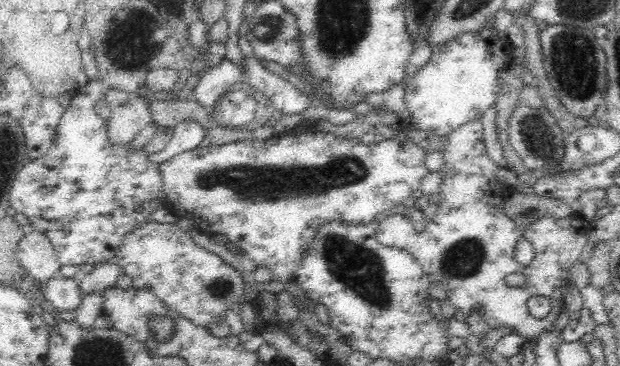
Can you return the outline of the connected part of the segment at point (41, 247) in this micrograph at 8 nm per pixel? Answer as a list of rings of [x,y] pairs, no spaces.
[[[30,229],[18,244],[16,256],[27,273],[41,283],[57,277],[62,266],[47,237]]]

